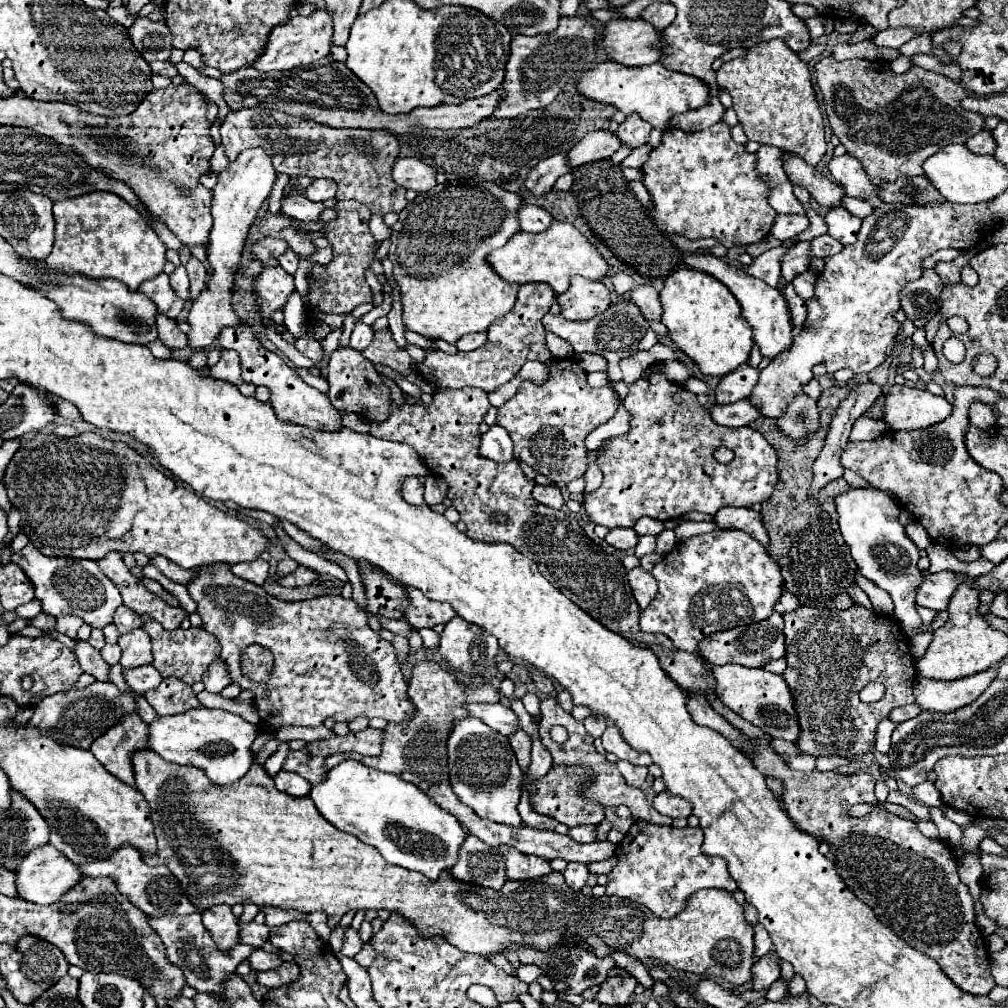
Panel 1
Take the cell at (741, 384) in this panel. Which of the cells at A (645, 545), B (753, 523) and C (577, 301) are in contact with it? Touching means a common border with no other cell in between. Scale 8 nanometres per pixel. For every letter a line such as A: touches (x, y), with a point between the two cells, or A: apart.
A: apart
B: apart
C: apart

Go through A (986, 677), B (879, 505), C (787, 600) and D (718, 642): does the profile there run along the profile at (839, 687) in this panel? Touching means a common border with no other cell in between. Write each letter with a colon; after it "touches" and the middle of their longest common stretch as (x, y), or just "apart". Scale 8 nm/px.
A: touches (913, 689)
B: touches (898, 622)
C: touches (791, 611)
D: touches (784, 635)

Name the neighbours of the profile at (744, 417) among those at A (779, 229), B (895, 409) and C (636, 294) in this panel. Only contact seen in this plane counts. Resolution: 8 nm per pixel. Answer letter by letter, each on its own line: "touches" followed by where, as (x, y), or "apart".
A: apart
B: apart
C: apart

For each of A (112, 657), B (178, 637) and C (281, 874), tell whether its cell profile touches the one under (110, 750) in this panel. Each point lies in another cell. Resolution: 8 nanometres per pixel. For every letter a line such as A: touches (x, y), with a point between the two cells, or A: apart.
A: apart
B: apart
C: touches (132, 766)

